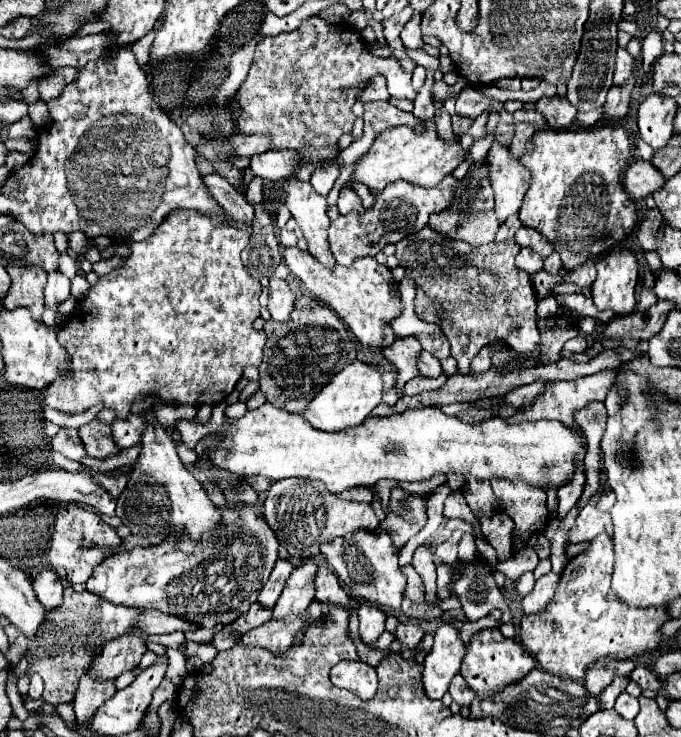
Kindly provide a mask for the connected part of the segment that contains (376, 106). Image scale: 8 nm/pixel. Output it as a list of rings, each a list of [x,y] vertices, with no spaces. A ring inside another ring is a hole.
[[[371,101],[371,103],[365,103],[363,121],[369,127],[365,127],[363,137],[375,139],[381,131],[389,129],[387,125],[393,125],[397,119],[399,119],[399,111],[393,105],[389,105],[387,101]]]

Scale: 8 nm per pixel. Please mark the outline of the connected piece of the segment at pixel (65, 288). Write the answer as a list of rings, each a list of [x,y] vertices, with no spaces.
[[[59,271],[49,273],[47,285],[45,285],[45,307],[57,311],[57,305],[69,297],[69,287],[71,287],[71,281],[63,273]]]

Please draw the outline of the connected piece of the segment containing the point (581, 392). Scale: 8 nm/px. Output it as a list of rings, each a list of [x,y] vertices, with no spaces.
[[[603,371],[603,373],[597,373],[597,375],[573,379],[573,381],[549,383],[545,387],[545,391],[525,411],[521,411],[519,415],[531,415],[529,419],[557,419],[557,421],[563,421],[565,427],[569,427],[573,431],[581,431],[581,427],[575,423],[575,411],[587,407],[589,403],[603,401],[613,383],[615,383],[615,371]]]

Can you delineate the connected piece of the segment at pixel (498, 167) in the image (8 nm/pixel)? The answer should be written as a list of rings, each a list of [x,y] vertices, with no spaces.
[[[493,141],[491,151],[489,151],[489,177],[491,177],[491,187],[495,189],[495,213],[501,221],[505,221],[509,215],[515,215],[521,209],[521,201],[531,185],[531,173],[527,167],[523,167],[515,157],[511,157],[509,147]]]

